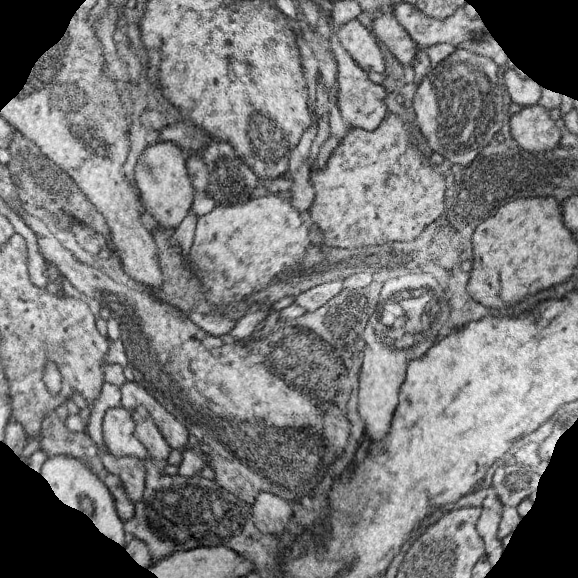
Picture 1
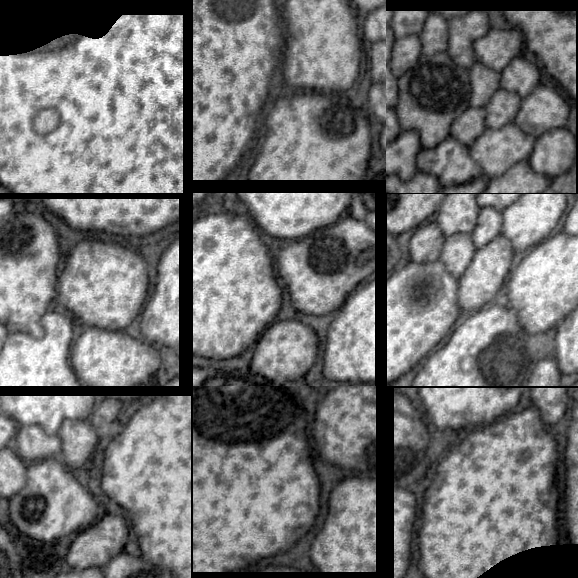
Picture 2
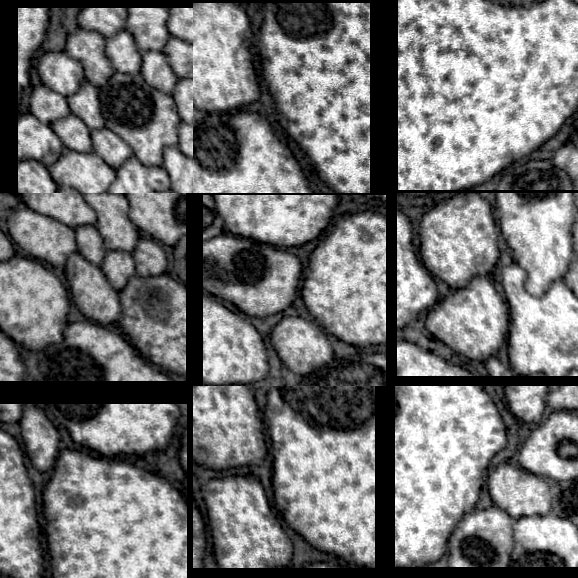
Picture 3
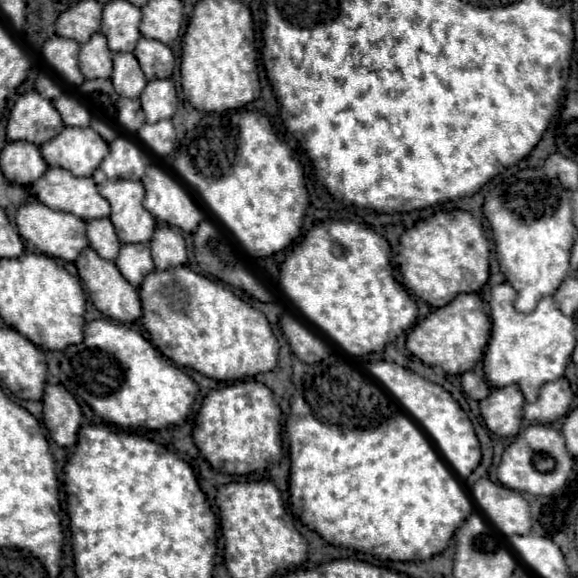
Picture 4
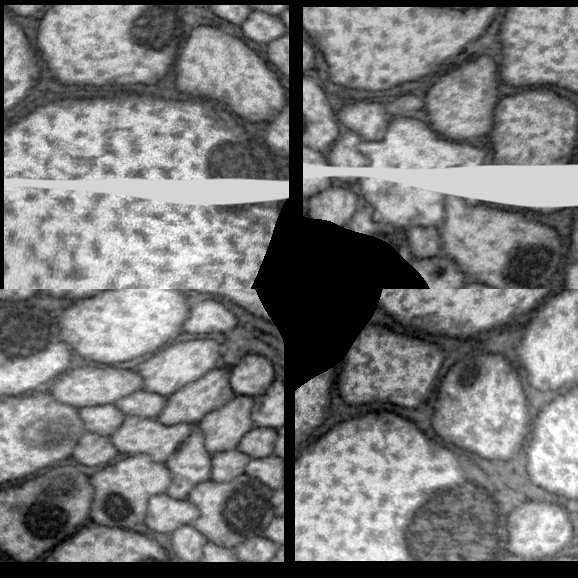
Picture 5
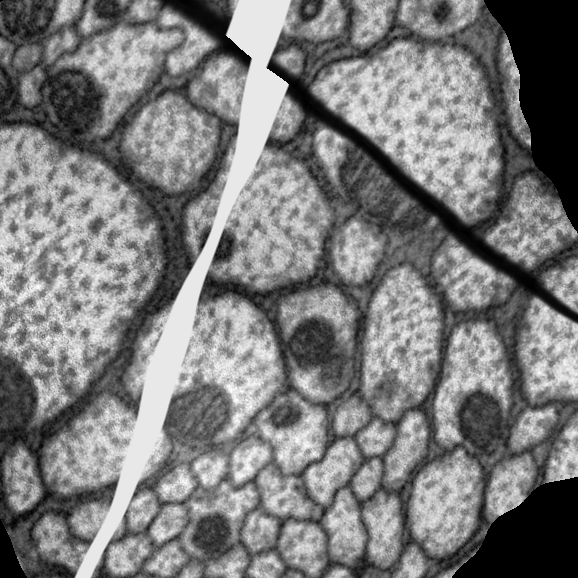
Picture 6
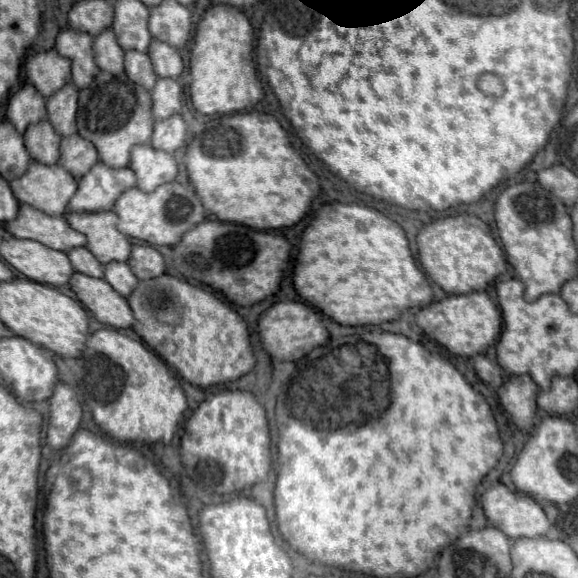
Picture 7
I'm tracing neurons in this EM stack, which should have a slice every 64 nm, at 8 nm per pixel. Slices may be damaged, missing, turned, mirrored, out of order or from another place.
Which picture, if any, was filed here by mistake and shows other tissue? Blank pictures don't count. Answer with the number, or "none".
1

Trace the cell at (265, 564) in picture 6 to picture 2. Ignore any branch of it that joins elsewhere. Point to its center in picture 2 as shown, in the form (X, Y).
(501, 109)

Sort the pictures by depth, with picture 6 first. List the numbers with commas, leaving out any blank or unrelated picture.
6, 4, 3, 5, 7, 2

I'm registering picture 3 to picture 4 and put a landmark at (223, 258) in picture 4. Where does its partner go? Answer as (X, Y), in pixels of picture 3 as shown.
(217, 276)

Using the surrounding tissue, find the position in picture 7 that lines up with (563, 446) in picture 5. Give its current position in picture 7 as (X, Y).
(212, 353)

